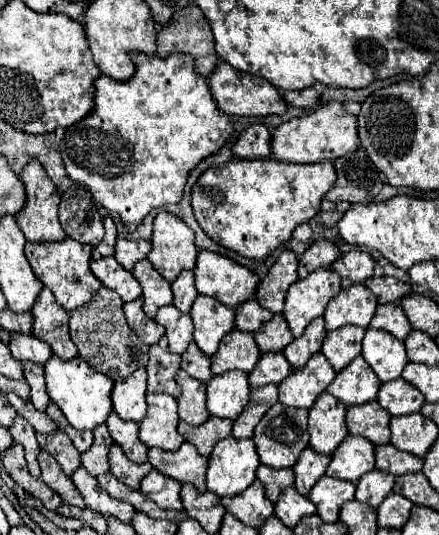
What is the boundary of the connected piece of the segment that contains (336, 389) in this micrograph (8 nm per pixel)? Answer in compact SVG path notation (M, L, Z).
M359 355L357 359L353 359L353 363L349 363L343 371L337 373L333 383L327 387L327 393L331 393L341 403L351 407L375 401L379 387L381 381Z

